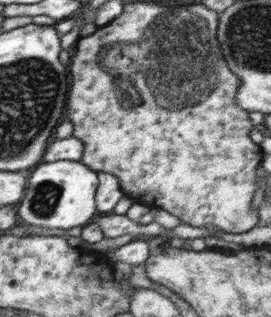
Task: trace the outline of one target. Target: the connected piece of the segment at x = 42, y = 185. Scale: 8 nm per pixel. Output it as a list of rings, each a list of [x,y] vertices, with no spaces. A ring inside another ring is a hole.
[[[79,161],[42,162],[33,171],[25,197],[18,205],[19,217],[28,225],[49,229],[71,229],[87,225],[99,216],[97,191],[99,190],[97,171]]]

